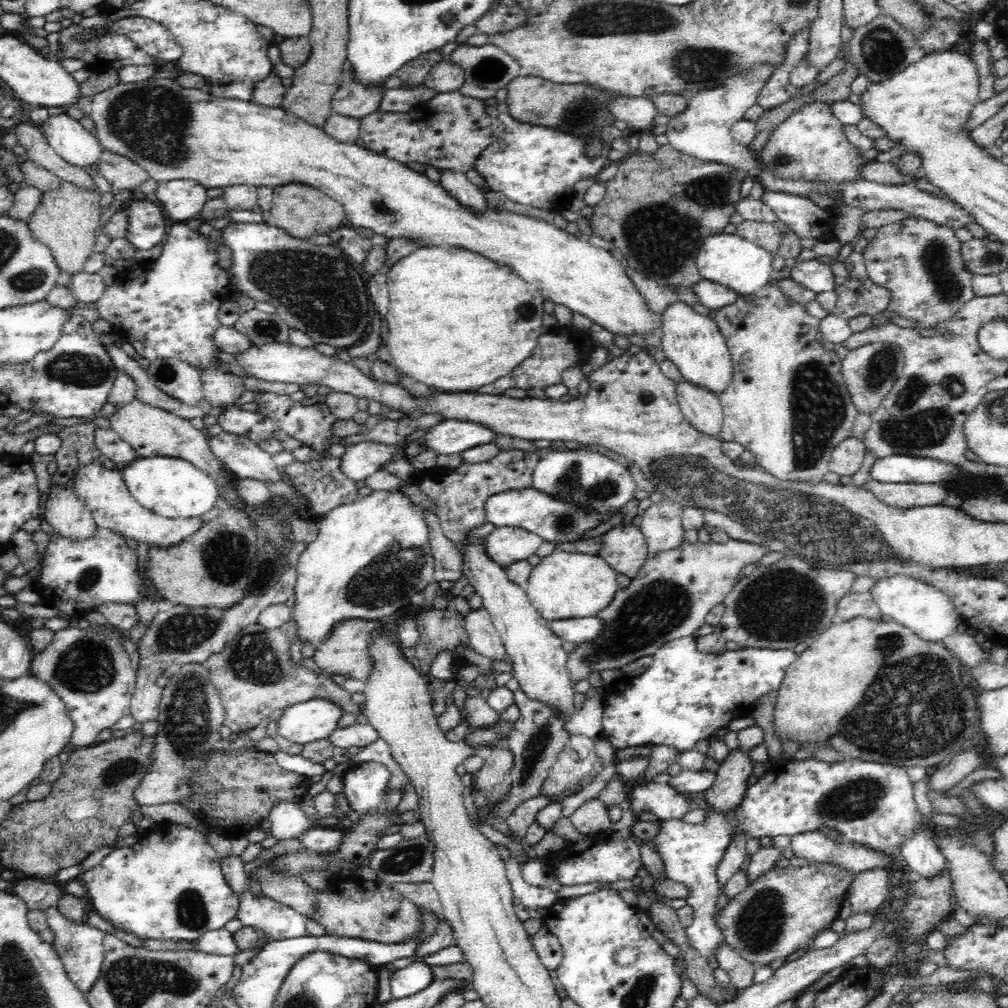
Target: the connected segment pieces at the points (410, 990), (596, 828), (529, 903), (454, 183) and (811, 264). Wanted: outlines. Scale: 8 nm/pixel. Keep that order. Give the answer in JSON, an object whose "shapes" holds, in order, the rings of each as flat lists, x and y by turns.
{"shapes":[[[414,961,405,968,396,969,390,977,392,999,396,1000,413,996,435,980,432,967,422,961]],[[592,798,586,800,569,818,580,834,588,836,590,833,605,831,612,824,608,810,602,800]],[[510,853,509,859,504,864,514,896,521,900,521,908,532,908,532,910,538,911,540,908,551,907,560,899,557,892,553,892,548,887,540,888,528,884,523,879,520,864,514,853]],[[452,170,440,171,442,175,440,185,446,188,454,200,460,201,466,208,472,208,474,212,484,212,491,206,484,195,485,192,466,178,464,173]],[[816,258,798,261,791,264,791,278,816,294,835,290,839,280,835,278,830,265]]]}

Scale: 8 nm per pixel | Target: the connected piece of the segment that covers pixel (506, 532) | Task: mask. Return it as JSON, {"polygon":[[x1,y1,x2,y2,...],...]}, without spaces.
{"polygon":[[510,526,495,527,486,538,486,552,494,563,505,569,536,554,545,542,538,534]]}

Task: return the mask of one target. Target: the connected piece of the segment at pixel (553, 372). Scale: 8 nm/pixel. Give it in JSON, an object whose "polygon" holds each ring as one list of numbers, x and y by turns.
{"polygon":[[558,327,548,334,541,334,538,337,537,345,533,348,528,358,525,358,514,372,502,376,501,379,495,380,494,384,488,384,480,388,480,394,502,395,508,388,518,388,526,391,530,388,546,388,552,384,558,384,561,381,562,372,572,366,580,367,586,363,588,356,595,348,586,329,576,329,571,327]]}

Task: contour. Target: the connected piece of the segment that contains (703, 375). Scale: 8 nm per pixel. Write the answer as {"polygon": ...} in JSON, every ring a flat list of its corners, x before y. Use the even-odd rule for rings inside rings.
{"polygon":[[675,301,667,306,663,314,663,324,660,325,661,346,666,358,673,362,682,373,683,379,690,384,701,385,710,392,720,395,722,390,732,380,731,354,713,314,704,316,696,313,692,305]]}

